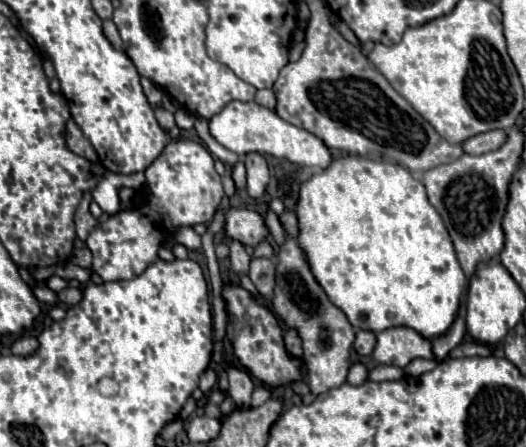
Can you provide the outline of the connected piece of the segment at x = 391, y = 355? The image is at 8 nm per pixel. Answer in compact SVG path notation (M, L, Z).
M392 327L386 331L380 331L374 347L374 361L380 365L396 365L406 367L412 359L430 359L430 341L420 337L414 329L406 327Z

